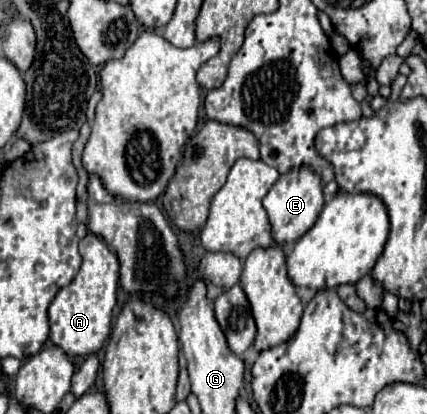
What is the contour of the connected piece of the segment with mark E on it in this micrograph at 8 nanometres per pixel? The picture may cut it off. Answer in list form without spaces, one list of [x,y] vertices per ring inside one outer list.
[[[307,165],[295,167],[287,173],[283,173],[269,189],[269,193],[263,197],[263,205],[267,209],[271,227],[273,227],[273,239],[277,245],[285,245],[291,241],[297,241],[311,225],[315,223],[317,215],[323,209],[323,183],[321,177]]]

